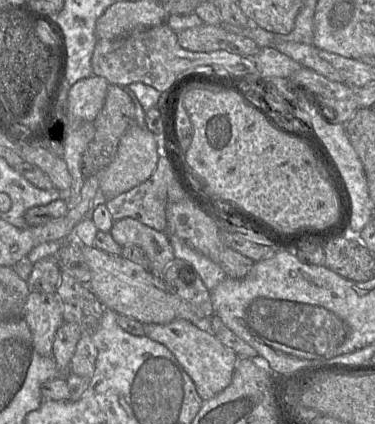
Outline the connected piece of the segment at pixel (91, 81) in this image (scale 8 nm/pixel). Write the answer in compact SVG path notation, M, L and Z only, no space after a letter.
M92 75L81 79L69 87L67 97L67 117L94 121L101 111L109 82L100 76Z

